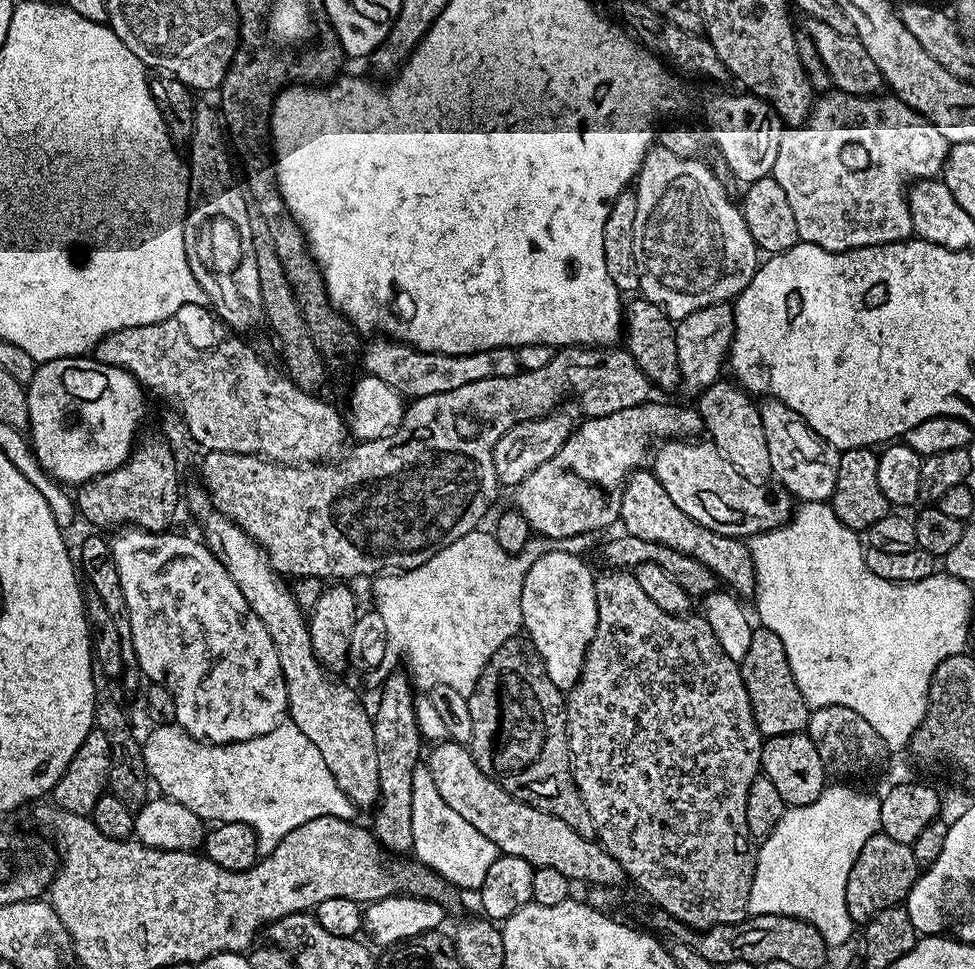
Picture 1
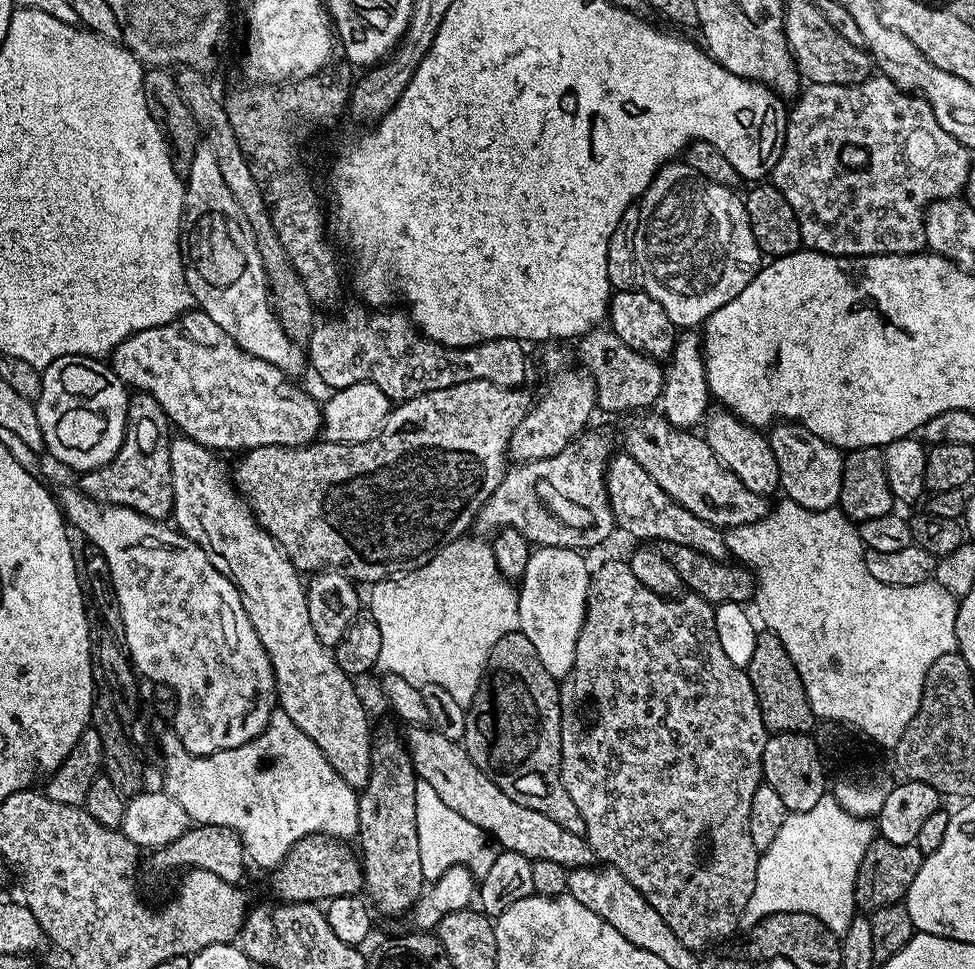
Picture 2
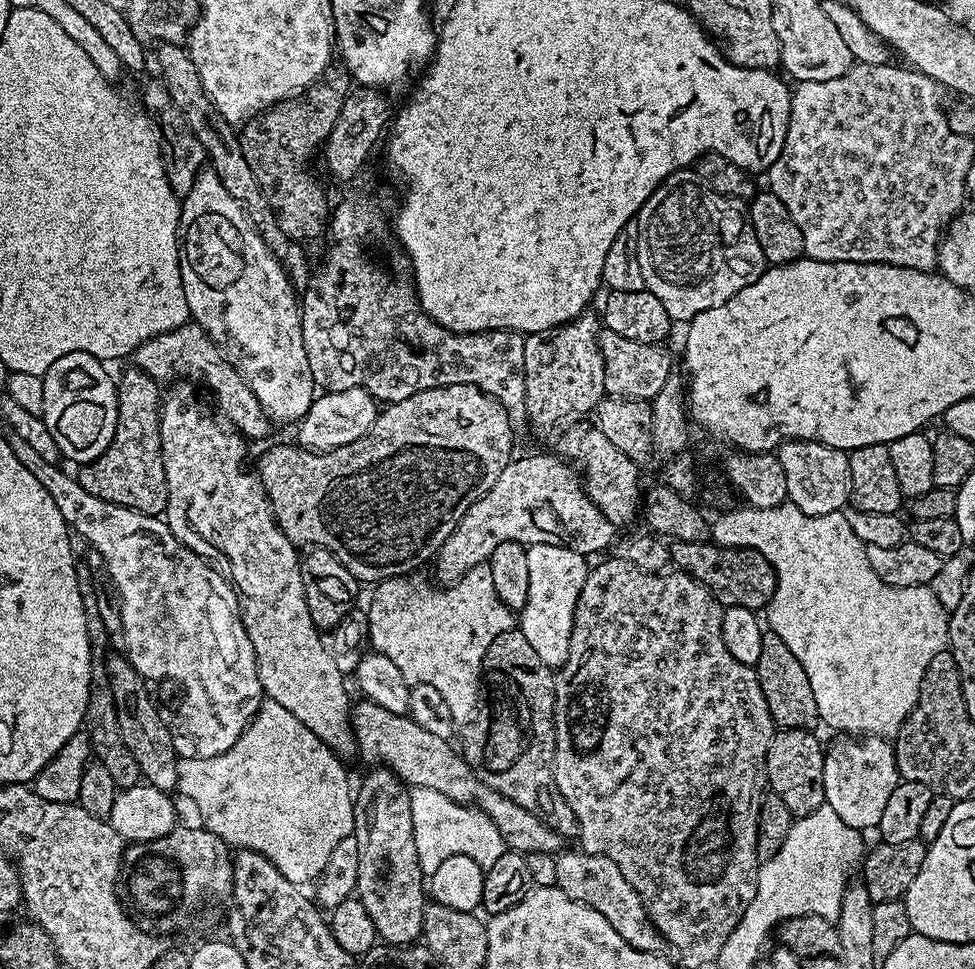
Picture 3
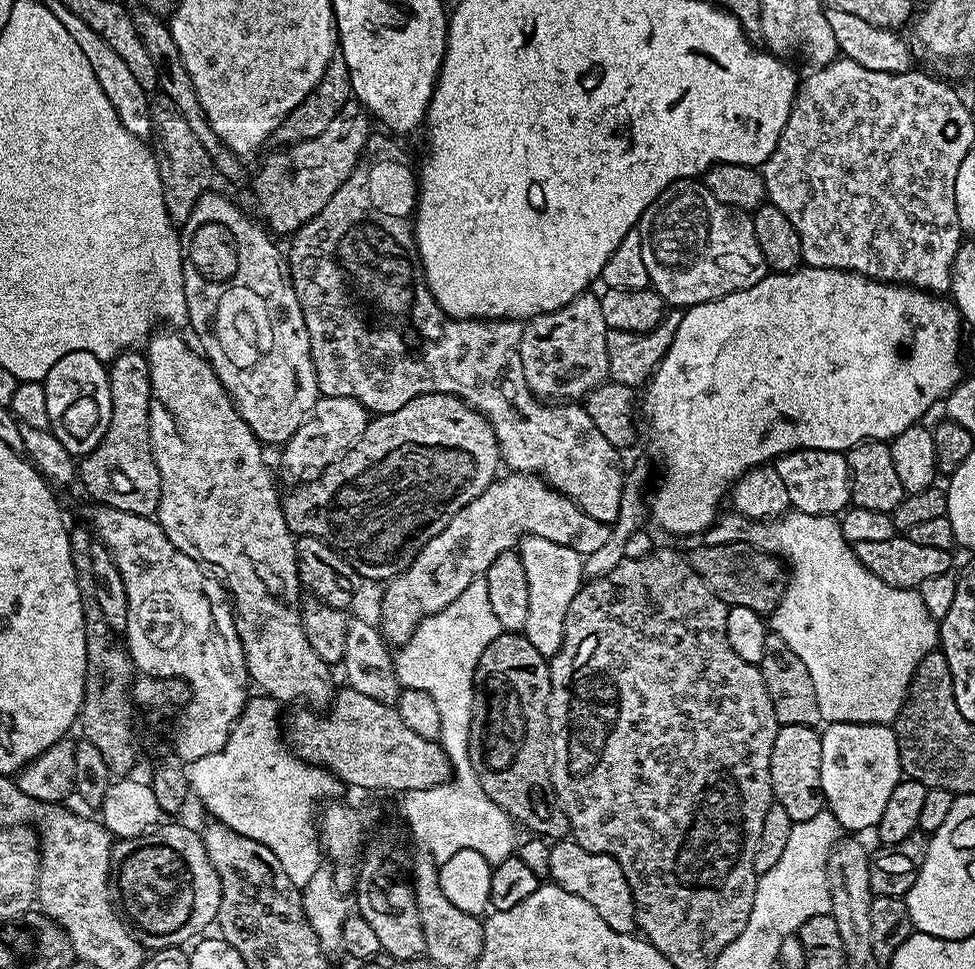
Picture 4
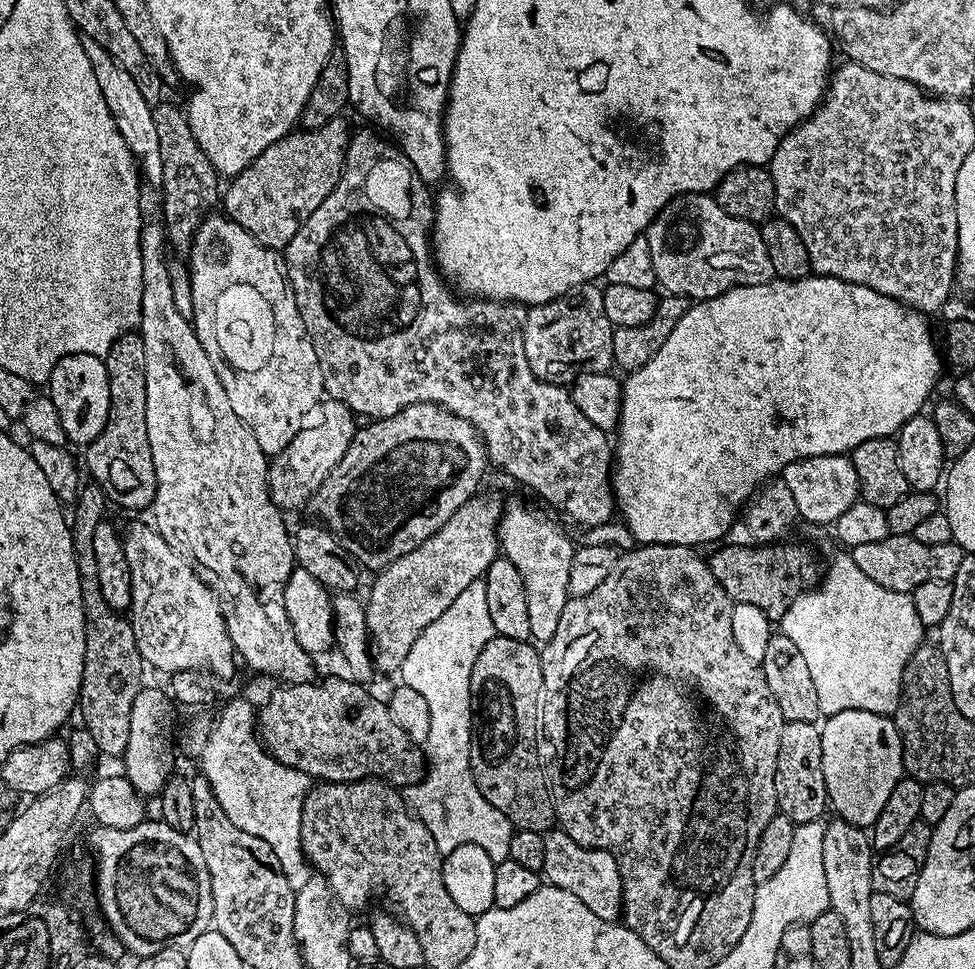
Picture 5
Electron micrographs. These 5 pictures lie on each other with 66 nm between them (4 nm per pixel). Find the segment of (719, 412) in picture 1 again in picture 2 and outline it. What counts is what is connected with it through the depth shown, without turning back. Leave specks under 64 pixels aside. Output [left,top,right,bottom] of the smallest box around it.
[702,406,780,498]

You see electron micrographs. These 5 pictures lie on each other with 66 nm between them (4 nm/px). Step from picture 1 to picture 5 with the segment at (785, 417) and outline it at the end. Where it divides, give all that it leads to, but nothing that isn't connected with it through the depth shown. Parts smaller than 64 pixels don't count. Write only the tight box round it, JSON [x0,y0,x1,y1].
[782,454,860,525]

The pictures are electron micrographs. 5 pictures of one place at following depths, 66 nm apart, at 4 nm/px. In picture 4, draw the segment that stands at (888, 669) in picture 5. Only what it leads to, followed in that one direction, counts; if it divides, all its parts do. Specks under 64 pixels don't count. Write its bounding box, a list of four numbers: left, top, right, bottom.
[706,510,940,725]

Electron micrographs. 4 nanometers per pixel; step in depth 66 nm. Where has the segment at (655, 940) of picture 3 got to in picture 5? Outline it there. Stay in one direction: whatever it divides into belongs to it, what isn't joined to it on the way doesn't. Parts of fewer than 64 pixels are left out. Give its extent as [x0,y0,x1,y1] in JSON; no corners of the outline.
[542,830,624,921]

